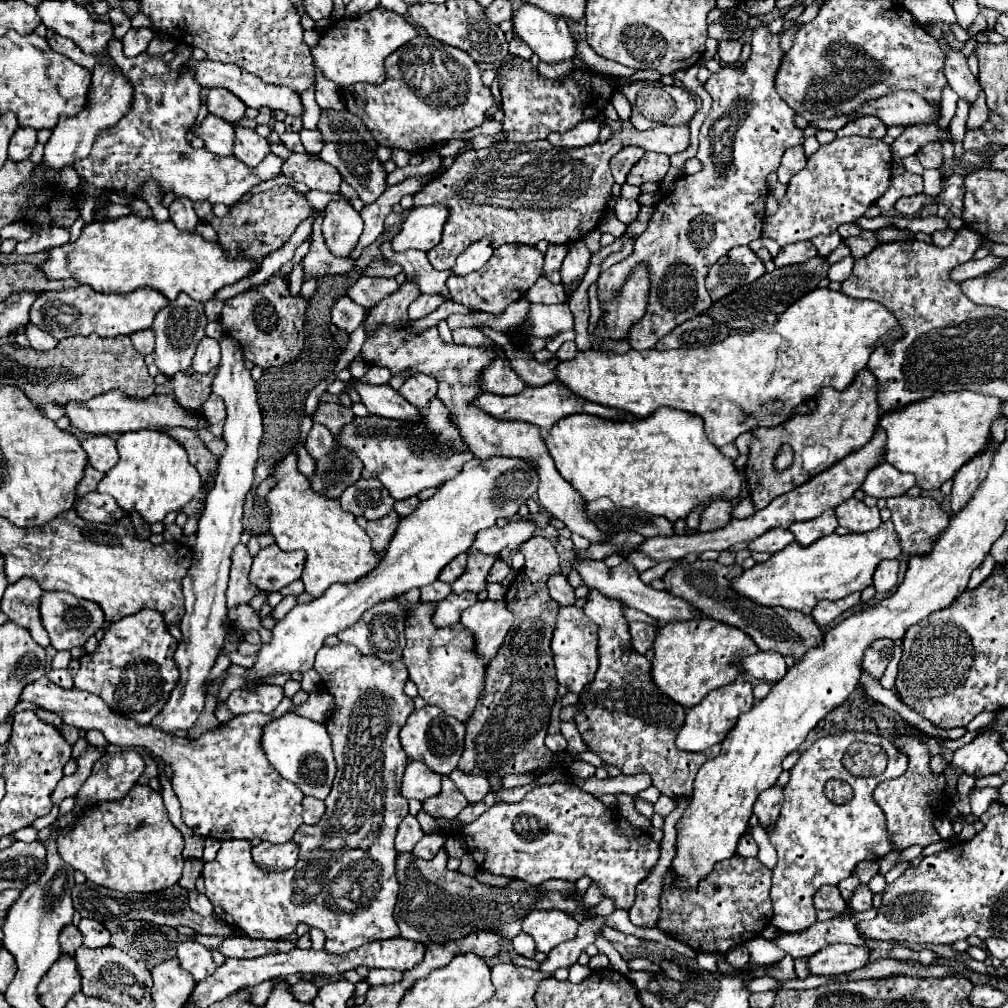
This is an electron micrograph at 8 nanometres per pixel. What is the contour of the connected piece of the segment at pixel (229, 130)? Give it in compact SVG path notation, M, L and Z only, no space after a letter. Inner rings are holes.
M207 116L203 122L199 122L199 126L193 124L191 130L197 134L197 138L203 140L209 152L219 156L233 154L233 124L217 116Z

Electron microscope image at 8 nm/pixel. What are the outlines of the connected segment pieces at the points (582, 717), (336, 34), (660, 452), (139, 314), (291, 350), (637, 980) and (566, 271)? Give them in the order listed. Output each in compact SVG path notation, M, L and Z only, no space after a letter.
M589 588L587 594L587 602L585 602L585 614L589 620L593 620L599 626L599 670L595 674L595 680L585 686L585 690L581 692L581 712L575 716L575 724L581 732L583 742L587 744L587 748L591 752L595 752L603 762L613 764L617 768L621 768L623 774L637 774L637 772L649 772L653 776L653 786L661 790L661 794L669 796L669 798L687 798L691 796L693 790L693 780L697 770L709 760L715 758L721 750L721 746L713 746L705 752L683 752L675 746L675 734L677 728L683 726L685 720L685 708L673 700L669 700L669 696L665 696L661 690L657 690L653 678L651 678L651 660L627 650L627 642L631 642L629 636L629 626L627 620L623 618L621 612L623 604L619 600L613 600L605 594L601 594L595 588Z
M377 6L363 16L341 18L333 22L319 44L313 48L313 60L315 66L319 66L323 74L337 86L351 86L359 82L381 84L385 80L385 58L417 34L417 26L407 18L385 10L383 6Z
M659 408L653 416L635 422L611 422L585 414L567 416L553 426L549 436L545 438L545 444L551 458L555 460L559 474L569 484L573 484L573 488L585 500L607 496L623 508L635 508L653 516L663 516L669 522L687 518L693 508L709 506L713 500L731 500L741 490L741 478L735 470L733 460L723 456L719 448L707 440L701 416L675 408Z
M89 286L67 288L61 292L41 292L31 308L31 324L49 332L53 338L69 338L69 336L89 336L91 332L99 336L119 336L133 334L137 330L151 328L155 314L165 308L169 300L161 296L161 292L151 288L139 288L129 294L101 294L93 292Z
M289 276L273 278L271 282L251 288L235 298L229 298L221 312L221 326L225 334L239 340L243 356L253 364L265 368L283 366L303 350L303 320L305 320L307 302L301 296L289 294Z
M631 970L631 972L627 974L627 978L629 978L629 980L633 980L633 984L635 984L639 990L645 990L645 988L647 988L647 984L649 984L649 980L653 978L653 974Z
M577 240L569 254L565 256L565 262L561 266L561 278L563 278L563 284L573 284L575 280L581 280L587 272L587 266L589 266L589 260L591 260L591 252L587 250L587 246Z

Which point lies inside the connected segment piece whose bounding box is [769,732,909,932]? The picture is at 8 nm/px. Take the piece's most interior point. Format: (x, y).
(818, 842)

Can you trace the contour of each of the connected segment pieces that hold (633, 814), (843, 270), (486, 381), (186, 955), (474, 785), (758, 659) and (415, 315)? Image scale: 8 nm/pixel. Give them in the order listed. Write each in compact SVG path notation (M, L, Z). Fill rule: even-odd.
M616 794L615 795L618 801L618 807L622 817L627 818L627 822L631 822L635 828L641 828L641 830L649 830L651 828L651 820L641 816L634 806L634 797L627 794Z
M849 255L832 264L828 271L828 278L830 281L844 282L850 275L854 266L855 259Z
M497 350L499 358L495 358L481 374L481 386L499 396L515 396L527 388L525 380L521 380L515 370L509 366L509 360L505 358L503 350Z
M195 940L181 942L177 946L177 958L181 962L181 968L185 968L195 978L195 982L211 976L217 970L217 966L211 958L211 950L201 946Z
M453 770L449 776L457 790L473 804L473 802L481 802L483 796L491 790L491 784L485 776L465 776L461 770Z
M757 652L753 656L747 656L743 660L743 670L749 672L755 680L765 680L765 682L777 682L785 676L787 664L785 658L777 652Z
M421 294L421 296L419 296L415 302L411 302L411 306L409 306L409 320L419 320L419 318L431 314L431 312L437 310L443 302L445 302L443 296Z

